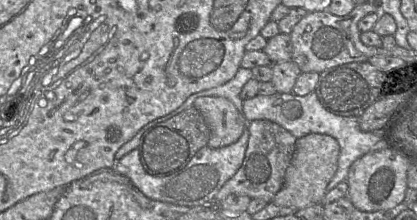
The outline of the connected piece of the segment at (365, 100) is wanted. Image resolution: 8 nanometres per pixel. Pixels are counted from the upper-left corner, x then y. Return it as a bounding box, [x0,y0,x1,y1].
[311,61,398,117]

